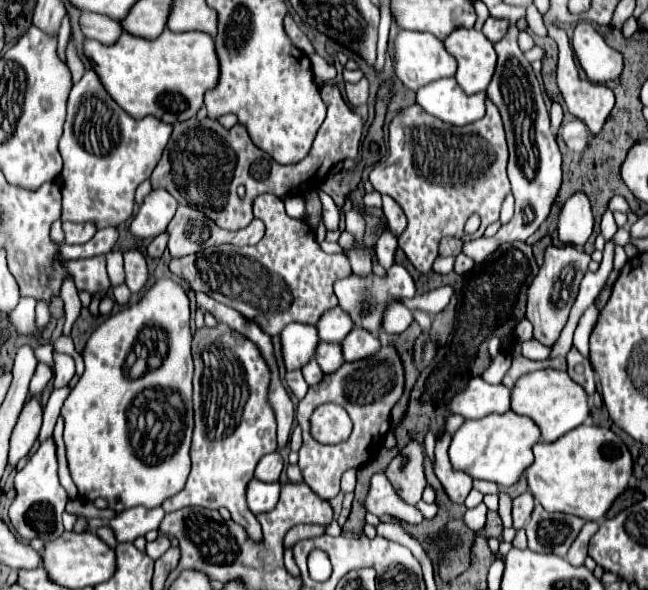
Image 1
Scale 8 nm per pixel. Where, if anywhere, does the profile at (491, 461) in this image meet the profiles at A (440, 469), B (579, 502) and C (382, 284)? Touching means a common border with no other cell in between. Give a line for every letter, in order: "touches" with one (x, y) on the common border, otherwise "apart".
A: touches (450, 461)
B: touches (533, 456)
C: apart

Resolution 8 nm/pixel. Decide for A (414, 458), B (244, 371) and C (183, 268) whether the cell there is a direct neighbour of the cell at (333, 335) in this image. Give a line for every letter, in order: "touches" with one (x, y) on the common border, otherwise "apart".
A: apart
B: apart
C: touches (323, 312)

